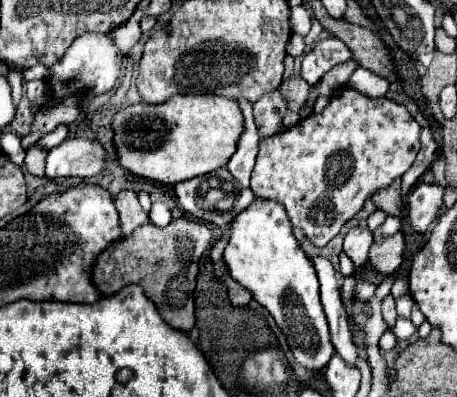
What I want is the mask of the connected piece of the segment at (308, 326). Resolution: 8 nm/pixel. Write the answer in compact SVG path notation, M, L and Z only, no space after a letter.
M255 197L255 201L229 223L229 243L223 251L223 261L231 271L231 277L251 291L253 299L273 315L291 345L295 361L307 369L323 369L335 349L319 301L319 281L311 259L293 235L283 205Z

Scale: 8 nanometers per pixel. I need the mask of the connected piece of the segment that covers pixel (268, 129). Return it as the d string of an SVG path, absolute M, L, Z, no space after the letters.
M279 87L253 103L253 117L255 117L255 125L259 129L261 139L273 137L285 129L283 117L287 113L287 109L289 109L289 103L281 95Z

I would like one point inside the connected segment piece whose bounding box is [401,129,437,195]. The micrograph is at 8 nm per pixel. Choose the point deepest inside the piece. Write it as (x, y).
(426, 154)

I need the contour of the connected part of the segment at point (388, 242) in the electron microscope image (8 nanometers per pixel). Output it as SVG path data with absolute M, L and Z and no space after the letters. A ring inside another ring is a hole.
M399 231L381 243L373 243L373 247L369 251L369 261L371 261L373 269L379 273L383 273L383 275L393 273L401 265L403 249L405 249L403 233Z

